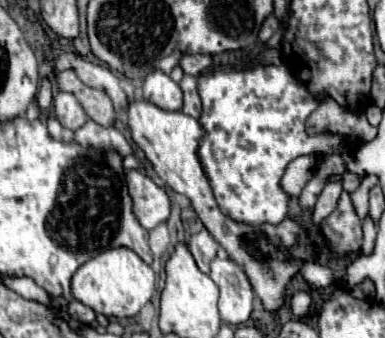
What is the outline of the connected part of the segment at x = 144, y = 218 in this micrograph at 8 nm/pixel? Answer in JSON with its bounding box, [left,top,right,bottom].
[126,170,170,230]

